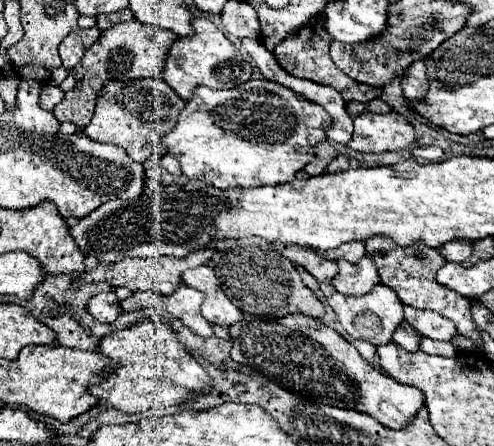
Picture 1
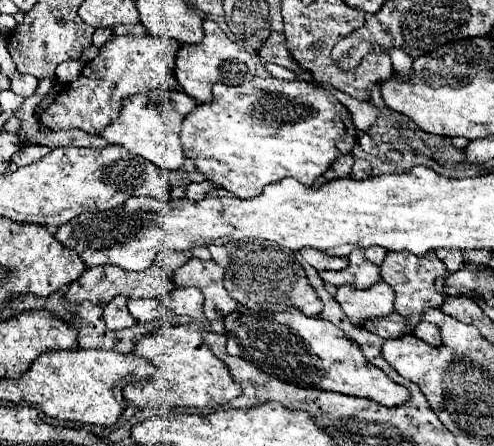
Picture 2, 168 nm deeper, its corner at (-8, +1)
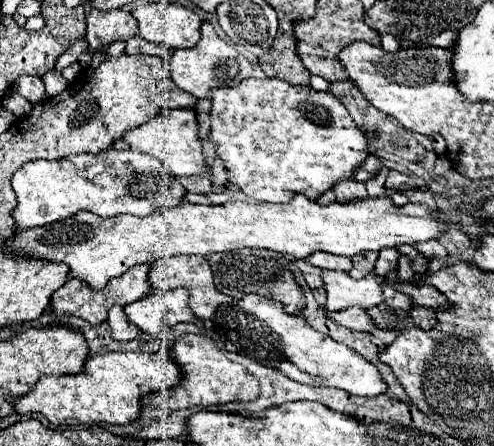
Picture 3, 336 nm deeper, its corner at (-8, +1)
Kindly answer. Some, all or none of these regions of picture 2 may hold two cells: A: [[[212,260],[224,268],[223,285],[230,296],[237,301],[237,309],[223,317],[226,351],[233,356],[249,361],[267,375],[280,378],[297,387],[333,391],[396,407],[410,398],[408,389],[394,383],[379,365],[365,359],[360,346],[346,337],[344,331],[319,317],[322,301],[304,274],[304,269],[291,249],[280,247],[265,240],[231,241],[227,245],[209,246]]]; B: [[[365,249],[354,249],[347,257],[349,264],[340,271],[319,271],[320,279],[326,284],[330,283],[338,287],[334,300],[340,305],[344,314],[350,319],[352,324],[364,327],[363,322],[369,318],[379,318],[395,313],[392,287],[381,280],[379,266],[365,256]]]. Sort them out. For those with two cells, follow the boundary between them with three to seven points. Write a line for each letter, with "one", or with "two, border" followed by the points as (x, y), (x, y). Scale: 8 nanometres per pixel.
A: two, border (238, 305), (240, 304), (254, 310), (271, 311), (295, 306), (308, 316), (318, 316)
B: two, border (380, 280), (365, 288), (355, 288), (349, 284), (341, 284), (338, 287)

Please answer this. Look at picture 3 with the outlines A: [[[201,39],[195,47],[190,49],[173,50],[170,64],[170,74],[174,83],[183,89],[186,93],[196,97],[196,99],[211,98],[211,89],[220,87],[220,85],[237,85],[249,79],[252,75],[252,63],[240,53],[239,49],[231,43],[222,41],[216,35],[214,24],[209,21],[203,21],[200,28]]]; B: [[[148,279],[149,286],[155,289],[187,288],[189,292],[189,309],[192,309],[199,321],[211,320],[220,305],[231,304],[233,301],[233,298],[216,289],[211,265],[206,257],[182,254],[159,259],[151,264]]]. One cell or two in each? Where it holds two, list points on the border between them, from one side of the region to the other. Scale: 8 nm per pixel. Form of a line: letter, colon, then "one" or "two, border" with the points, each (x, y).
A: one
B: one

